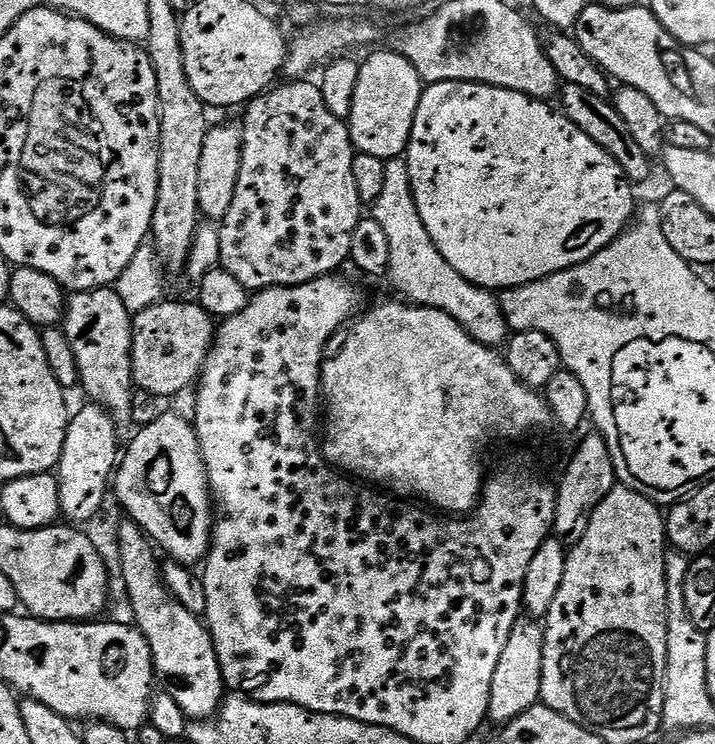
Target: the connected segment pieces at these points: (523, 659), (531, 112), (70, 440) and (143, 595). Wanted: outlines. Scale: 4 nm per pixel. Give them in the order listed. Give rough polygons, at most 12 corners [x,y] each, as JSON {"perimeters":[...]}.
{"perimeters":[[[517,620],[490,686],[496,726],[540,700],[543,627]],[[427,85],[406,153],[438,254],[507,290],[594,258],[633,185],[563,111]],[[85,403],[58,465],[60,515],[84,526],[118,467],[112,417]],[[125,519],[120,576],[159,687],[189,721],[226,689],[207,623],[164,587]]]}

